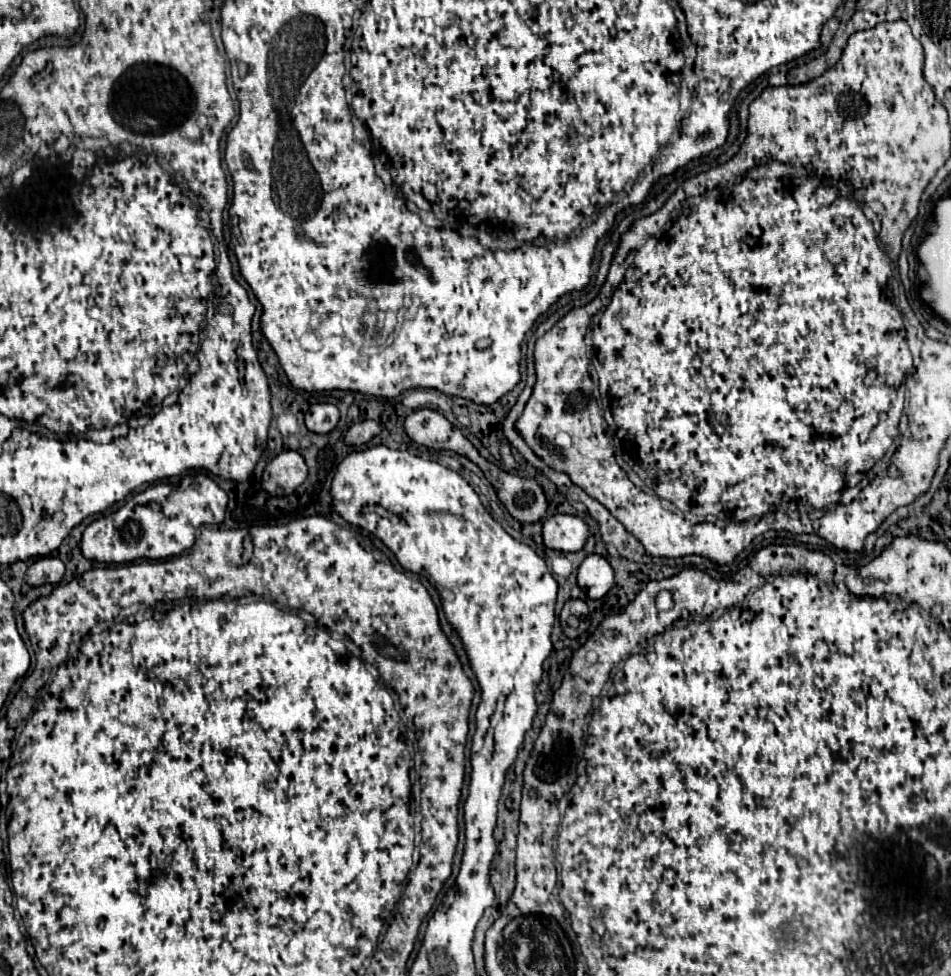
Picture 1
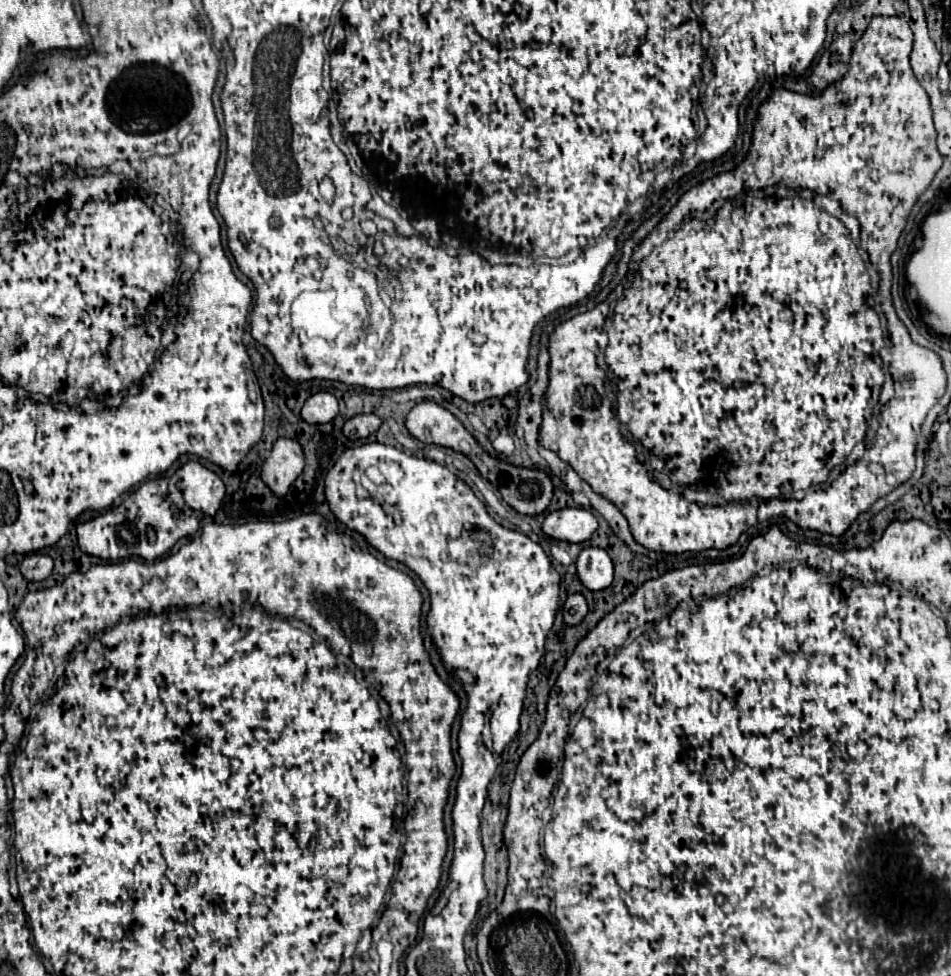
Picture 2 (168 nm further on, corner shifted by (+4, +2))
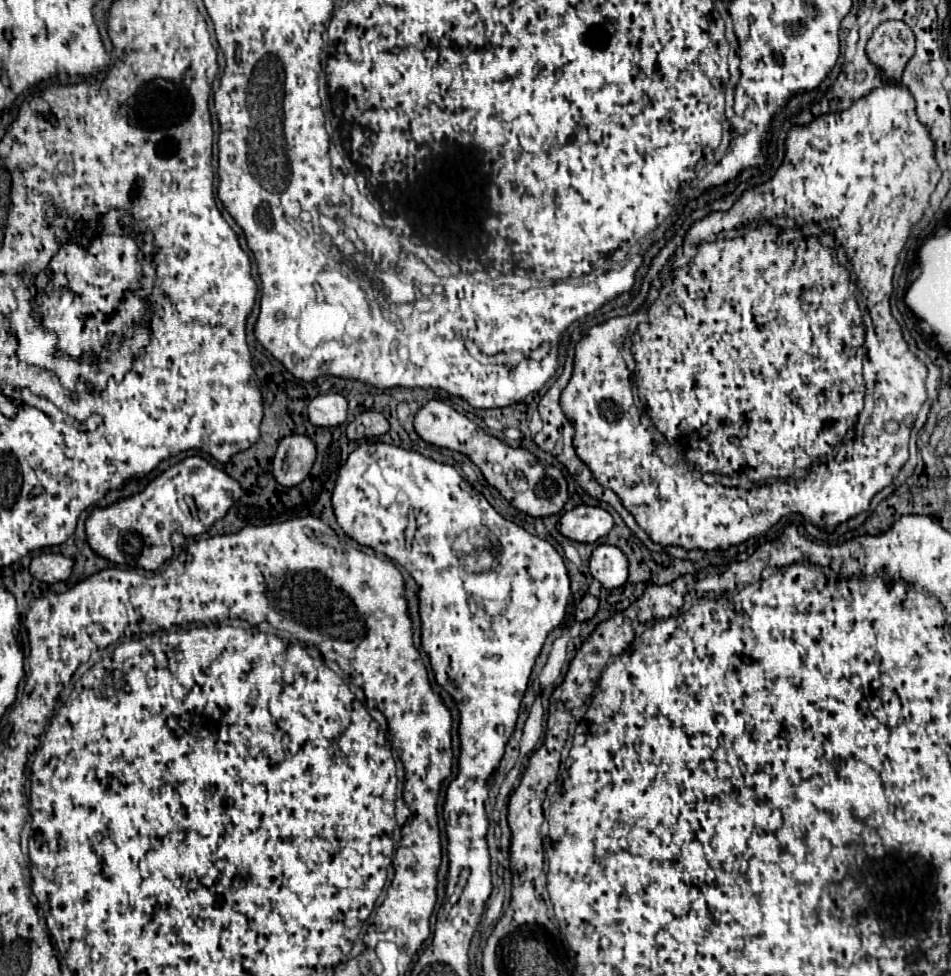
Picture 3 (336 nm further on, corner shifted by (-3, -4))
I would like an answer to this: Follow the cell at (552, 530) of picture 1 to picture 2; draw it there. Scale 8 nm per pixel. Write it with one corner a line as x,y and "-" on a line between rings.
563,508
549,512
543,522
543,532
555,540
585,542
597,530
597,518
585,508

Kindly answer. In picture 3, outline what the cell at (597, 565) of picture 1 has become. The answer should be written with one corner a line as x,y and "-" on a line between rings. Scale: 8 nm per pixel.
600,544
590,556
590,574
604,588
618,588
628,578
628,560
620,548

